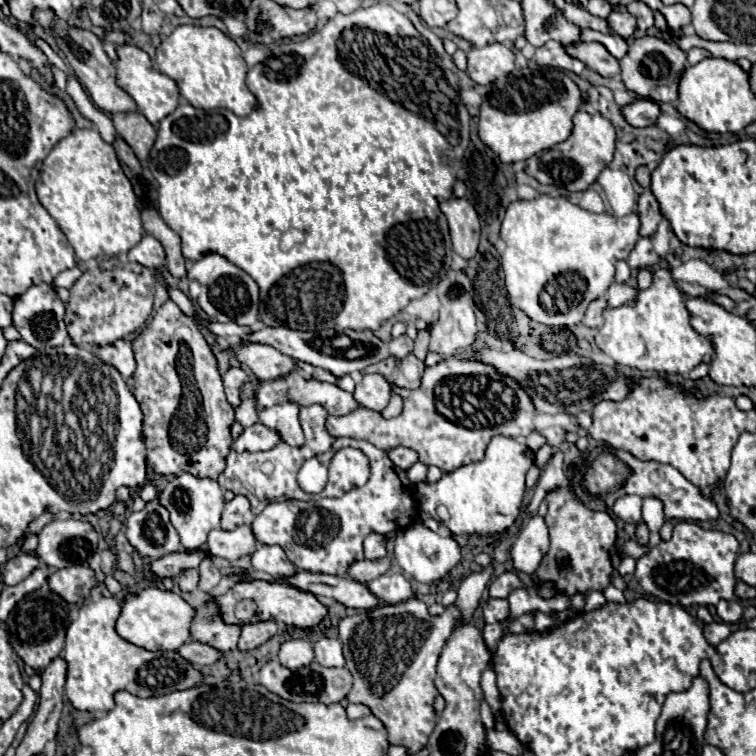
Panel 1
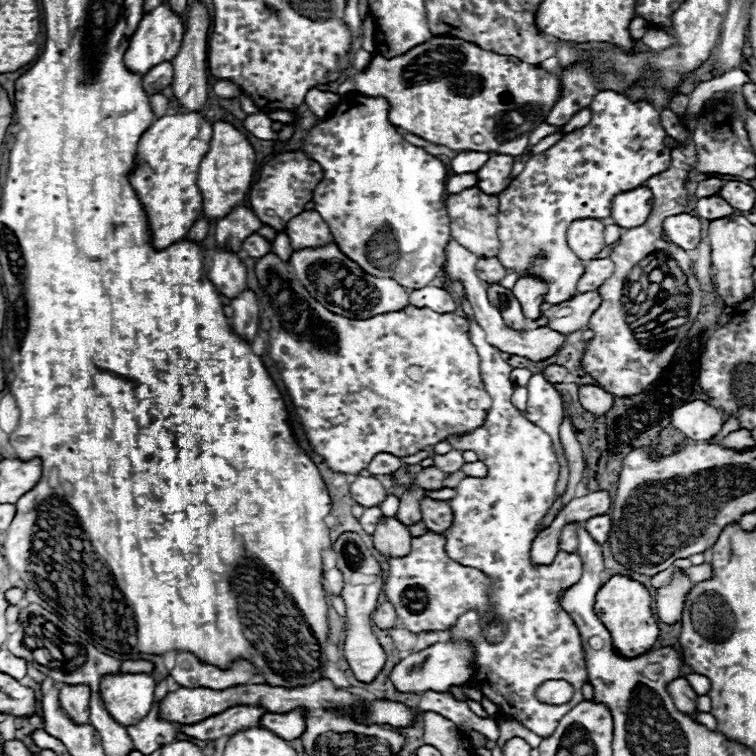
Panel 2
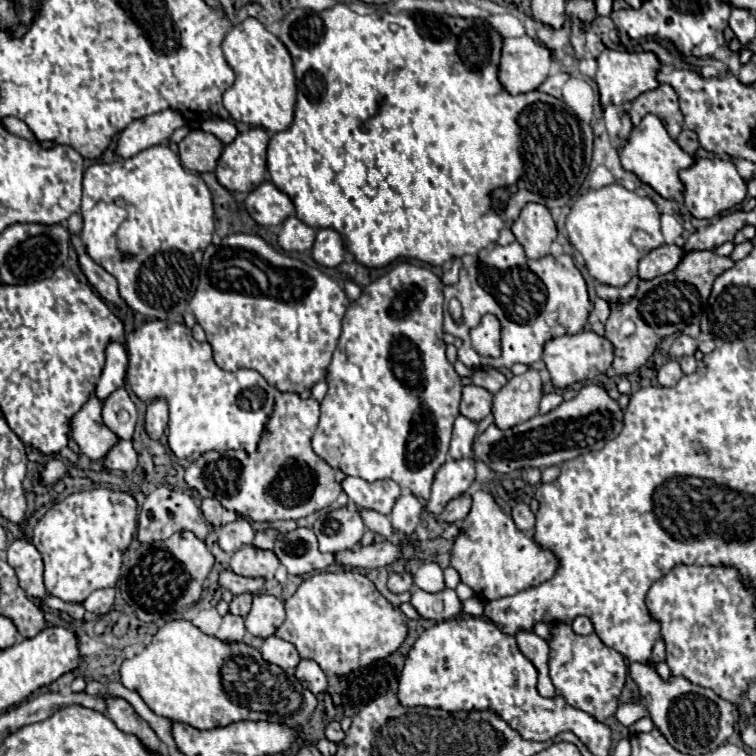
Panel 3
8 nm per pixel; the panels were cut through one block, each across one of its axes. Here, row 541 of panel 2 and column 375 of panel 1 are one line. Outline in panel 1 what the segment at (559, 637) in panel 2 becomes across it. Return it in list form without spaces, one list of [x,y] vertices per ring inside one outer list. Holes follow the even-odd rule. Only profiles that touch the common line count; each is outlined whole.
[[[336,438],[332,448],[320,456],[304,462],[298,472],[298,484],[306,492],[320,492],[328,482],[328,464],[342,448],[358,448],[370,460],[370,480],[362,488],[346,492],[342,498],[320,498],[314,502],[270,502],[262,514],[252,522],[254,536],[264,544],[278,544],[298,570],[324,572],[332,576],[346,576],[348,568],[356,560],[364,560],[362,542],[368,534],[388,534],[410,524],[418,516],[414,484],[406,478],[406,472],[396,468],[388,454],[364,440]]]

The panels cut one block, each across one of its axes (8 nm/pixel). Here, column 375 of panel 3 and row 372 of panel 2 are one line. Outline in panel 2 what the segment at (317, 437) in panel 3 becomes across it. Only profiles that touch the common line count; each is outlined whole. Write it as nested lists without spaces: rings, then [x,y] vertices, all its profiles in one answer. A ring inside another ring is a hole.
[[[274,252],[258,258],[258,262],[254,264],[254,272],[258,278],[260,290],[264,294],[268,294],[268,298],[262,298],[260,302],[262,302],[264,314],[270,320],[270,332],[268,332],[270,334],[270,356],[280,368],[282,380],[284,380],[284,384],[292,396],[292,402],[294,402],[296,412],[300,416],[300,424],[302,424],[306,438],[310,440],[314,450],[328,462],[328,466],[332,470],[344,472],[344,474],[358,474],[370,464],[372,456],[380,454],[380,452],[388,452],[388,454],[394,454],[398,458],[412,456],[412,454],[416,454],[428,446],[434,446],[434,444],[446,440],[446,436],[450,436],[450,434],[464,434],[472,428],[478,428],[484,422],[484,416],[490,408],[490,396],[484,388],[484,380],[482,380],[482,372],[480,372],[480,358],[478,358],[474,344],[470,342],[470,328],[468,328],[466,318],[460,318],[456,314],[438,314],[430,308],[416,308],[416,306],[408,304],[402,310],[384,312],[384,314],[368,318],[368,320],[350,320],[350,318],[332,314],[320,302],[312,300],[308,290],[296,280],[290,266],[286,262],[282,262]],[[378,408],[384,408],[384,416],[376,414]]]

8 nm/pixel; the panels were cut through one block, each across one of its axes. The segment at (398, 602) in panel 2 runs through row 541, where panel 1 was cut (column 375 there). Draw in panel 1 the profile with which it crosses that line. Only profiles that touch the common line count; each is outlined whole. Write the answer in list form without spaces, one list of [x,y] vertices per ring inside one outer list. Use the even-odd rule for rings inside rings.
[[[444,358],[432,368],[426,368],[426,374],[422,376],[422,386],[416,390],[402,390],[392,386],[392,392],[400,394],[404,398],[404,416],[396,416],[390,420],[384,420],[378,412],[370,408],[356,408],[354,412],[346,416],[328,416],[326,428],[332,436],[348,436],[348,438],[358,438],[374,444],[376,448],[390,450],[396,446],[406,446],[410,450],[418,452],[418,458],[422,464],[438,466],[442,472],[452,472],[458,466],[476,462],[484,456],[484,450],[490,442],[492,436],[502,434],[502,436],[528,436],[534,432],[534,416],[536,408],[532,408],[532,398],[516,380],[510,376],[500,376],[496,368],[490,364],[484,364],[480,360],[464,360],[464,358]]]

